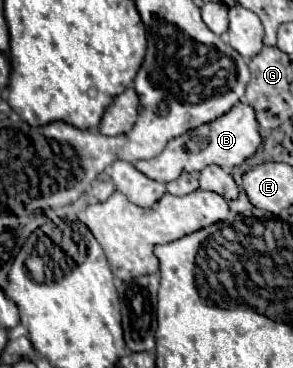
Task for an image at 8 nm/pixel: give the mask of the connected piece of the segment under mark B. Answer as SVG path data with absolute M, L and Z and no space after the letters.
M238 101L222 117L218 117L210 123L204 123L180 137L170 139L166 149L158 157L152 157L148 161L138 161L136 169L140 169L144 175L152 177L154 181L168 183L168 181L174 181L176 177L180 177L182 171L194 173L194 171L202 171L208 165L220 165L222 169L236 167L236 165L244 163L248 157L252 157L256 153L256 149L260 147L260 143L262 143L262 139L258 133L258 121L256 121L254 107L244 101Z

